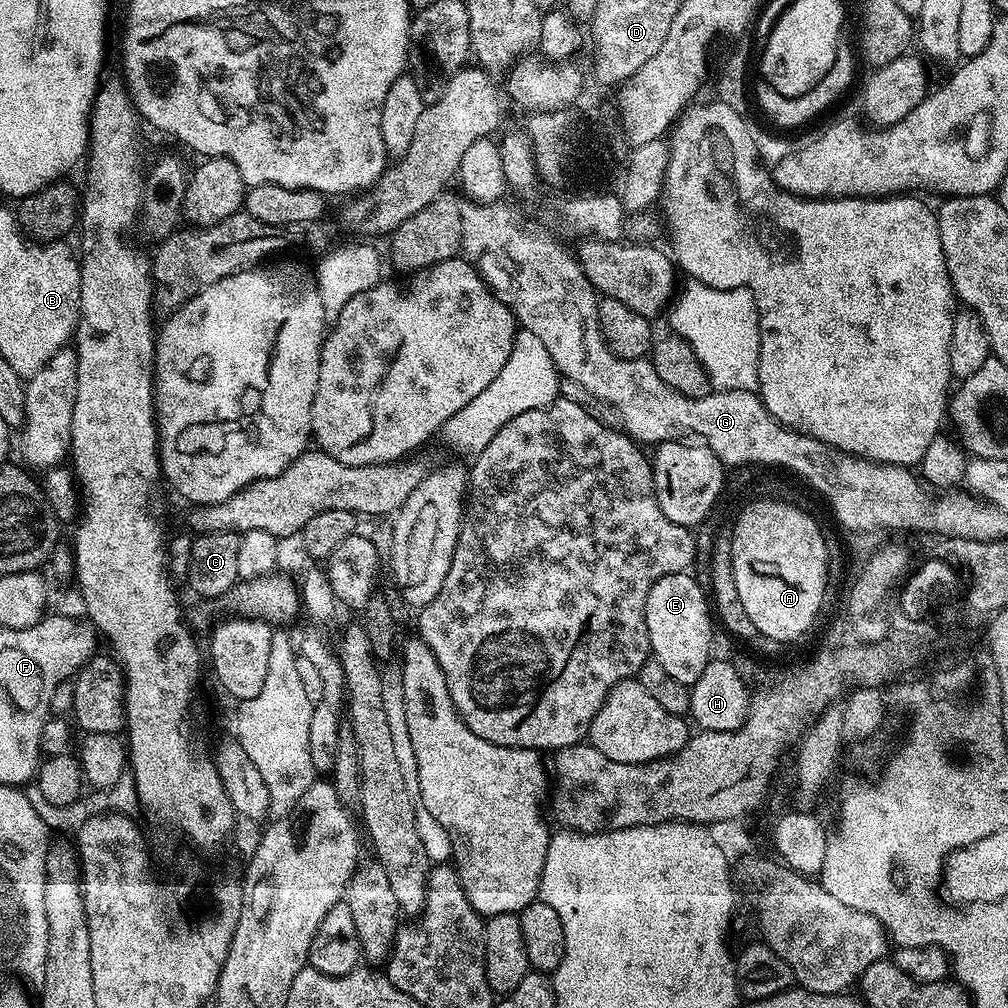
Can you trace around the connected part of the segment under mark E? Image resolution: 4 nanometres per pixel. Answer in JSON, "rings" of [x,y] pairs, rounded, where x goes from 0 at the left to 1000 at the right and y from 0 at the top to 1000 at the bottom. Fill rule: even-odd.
{"rings":[[[683,567],[661,569],[661,573],[653,573],[649,581],[645,581],[645,589],[641,589],[641,625],[643,626],[643,642],[646,650],[657,657],[661,669],[670,676],[686,681],[692,677],[696,665],[708,654],[706,647],[706,619],[708,611],[704,606],[704,591],[692,576]]]}

